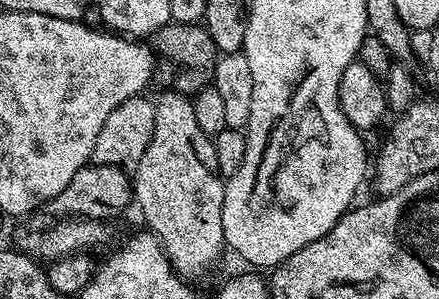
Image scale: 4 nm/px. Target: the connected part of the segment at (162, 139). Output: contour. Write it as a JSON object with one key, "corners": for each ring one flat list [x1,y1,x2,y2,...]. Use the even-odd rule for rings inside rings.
{"corners":[[169,91,156,97,156,119,152,139,148,143,148,151,140,155,140,163,132,170,134,187,133,204,138,205,142,217,146,220,145,228,157,237,166,252,170,266,178,276,190,283,198,280,222,257,222,249,227,248,224,239,224,191,226,181,218,170,216,163,216,147,213,137,204,135,196,124,196,111,193,100,187,94]]}

